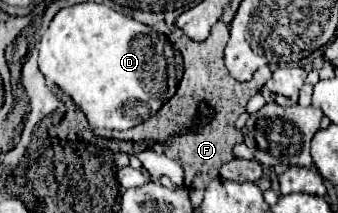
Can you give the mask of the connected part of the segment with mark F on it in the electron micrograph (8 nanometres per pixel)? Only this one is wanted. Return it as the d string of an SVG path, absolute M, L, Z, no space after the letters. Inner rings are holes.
M217 22L209 34L207 40L195 42L191 40L183 30L175 28L169 36L173 44L179 46L185 62L185 74L177 86L177 94L149 120L143 124L131 128L131 130L105 130L105 128L95 128L93 132L103 138L115 138L115 140L155 140L155 142L165 142L169 140L169 154L179 160L179 164L185 170L185 186L195 188L195 190L205 190L209 182L219 178L219 168L227 164L229 160L235 158L233 146L243 142L243 132L235 128L235 120L239 118L241 112L245 112L245 104L249 102L251 96L255 96L263 84L271 78L269 66L263 66L261 70L255 72L255 78L249 82L237 82L229 78L225 64L223 64L223 48L225 42L229 40L229 26L225 22ZM199 102L213 106L213 114L207 122L197 122L197 112L199 112Z

